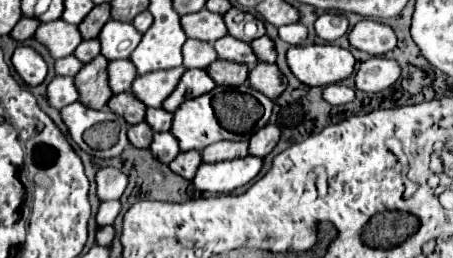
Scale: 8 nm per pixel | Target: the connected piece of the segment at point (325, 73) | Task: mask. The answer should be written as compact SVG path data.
M331 44L291 46L287 50L287 66L299 82L307 86L327 86L345 80L355 66L349 50Z

